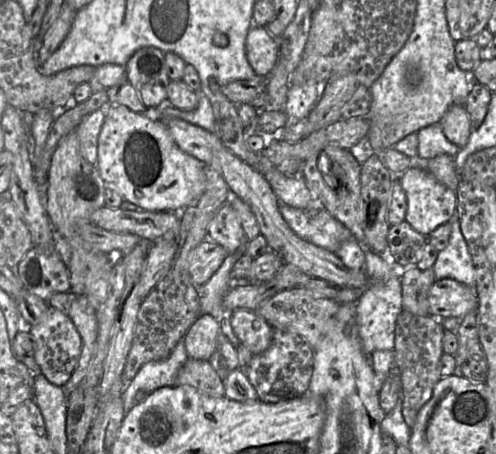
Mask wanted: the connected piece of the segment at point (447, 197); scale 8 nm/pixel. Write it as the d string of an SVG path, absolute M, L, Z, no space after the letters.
M409 168L400 173L400 184L406 195L407 210L405 221L420 234L427 236L439 225L444 224L456 213L456 192L449 189L429 172Z

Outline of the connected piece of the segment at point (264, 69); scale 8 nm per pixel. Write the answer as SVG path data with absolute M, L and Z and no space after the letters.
M253 25L246 37L246 57L257 76L266 77L279 59L279 40L266 29Z

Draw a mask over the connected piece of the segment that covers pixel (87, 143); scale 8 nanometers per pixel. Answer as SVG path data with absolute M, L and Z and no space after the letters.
M105 109L87 115L75 128L81 150L86 160L97 167L98 137L105 120Z

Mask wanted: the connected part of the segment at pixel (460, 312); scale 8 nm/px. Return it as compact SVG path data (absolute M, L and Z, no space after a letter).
M436 279L428 292L429 312L433 318L453 317L462 319L476 311L478 298L473 286L454 279Z

